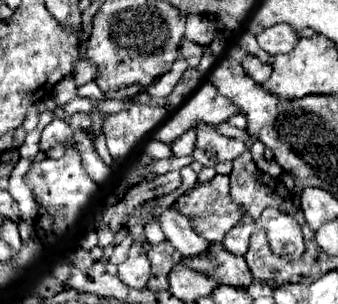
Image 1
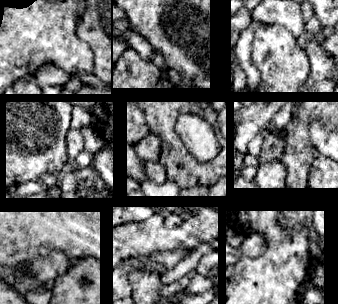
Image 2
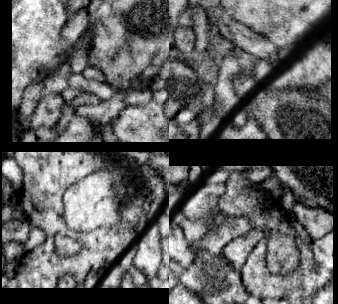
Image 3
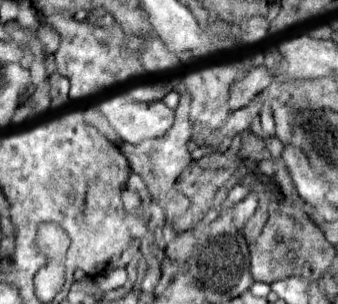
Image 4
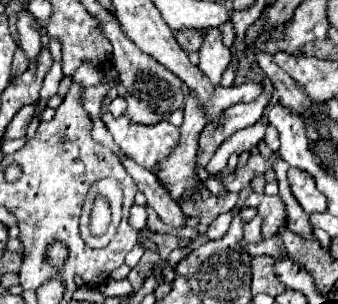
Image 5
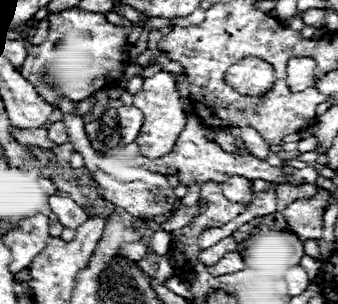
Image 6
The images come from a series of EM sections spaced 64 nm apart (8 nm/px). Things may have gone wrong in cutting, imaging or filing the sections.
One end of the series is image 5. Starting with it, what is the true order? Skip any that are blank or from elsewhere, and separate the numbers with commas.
5, 4, 6, 3, 1, 2

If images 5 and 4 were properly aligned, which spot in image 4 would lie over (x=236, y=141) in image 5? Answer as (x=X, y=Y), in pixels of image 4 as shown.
(x=231, y=123)

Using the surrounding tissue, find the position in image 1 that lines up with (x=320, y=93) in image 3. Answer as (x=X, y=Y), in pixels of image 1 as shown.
(x=321, y=101)

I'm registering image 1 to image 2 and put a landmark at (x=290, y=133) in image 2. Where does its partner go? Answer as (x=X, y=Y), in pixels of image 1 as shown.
(x=151, y=234)

